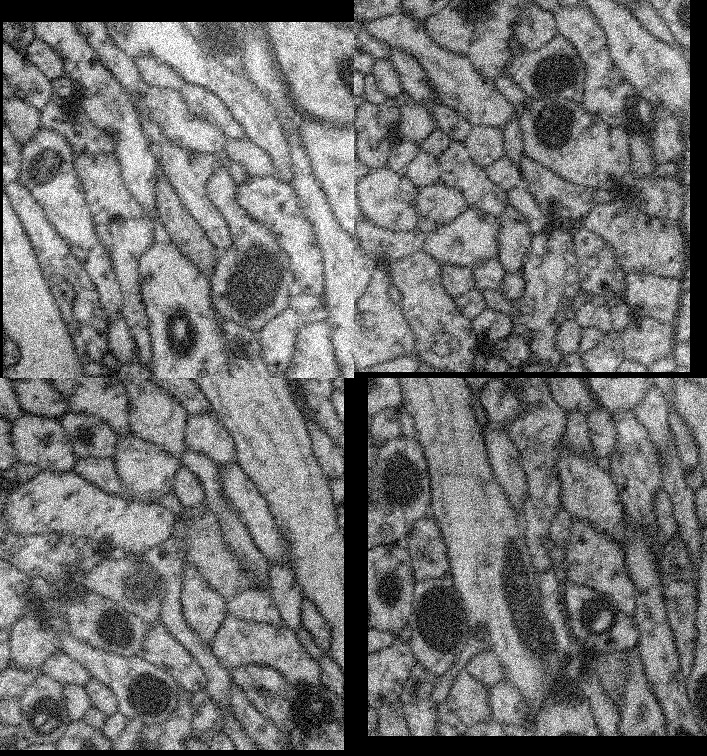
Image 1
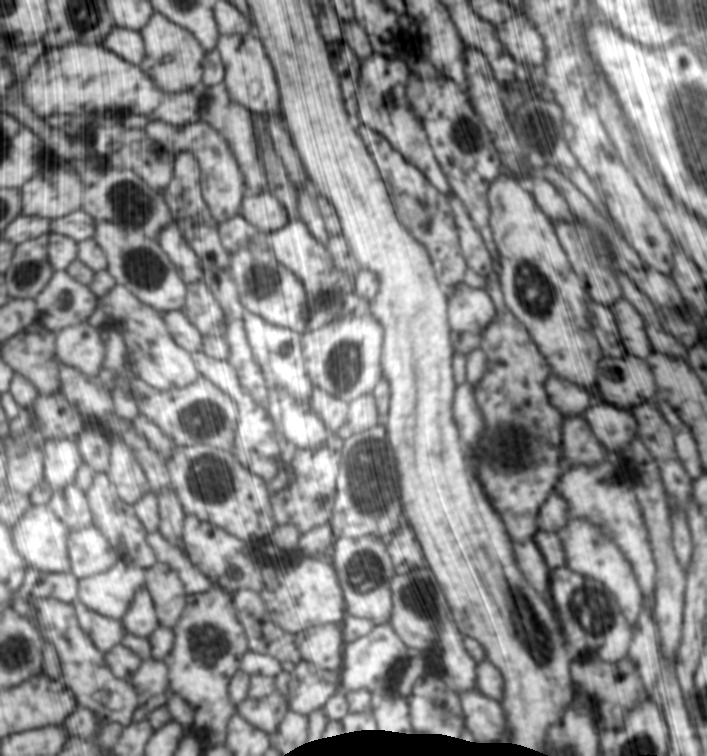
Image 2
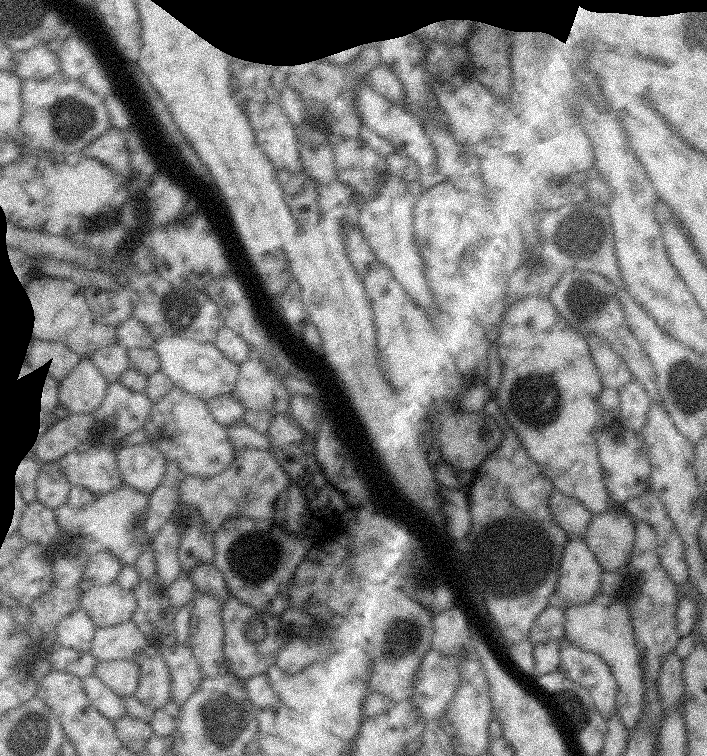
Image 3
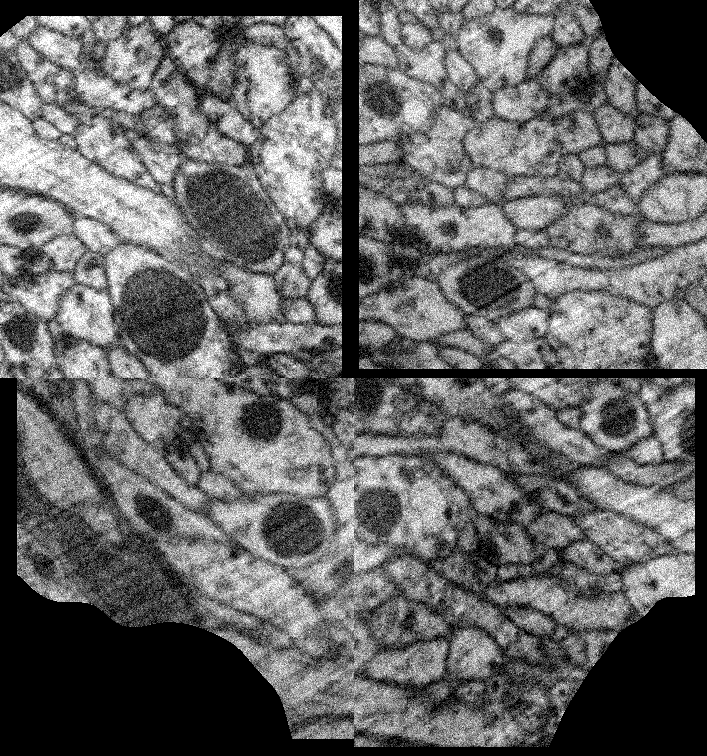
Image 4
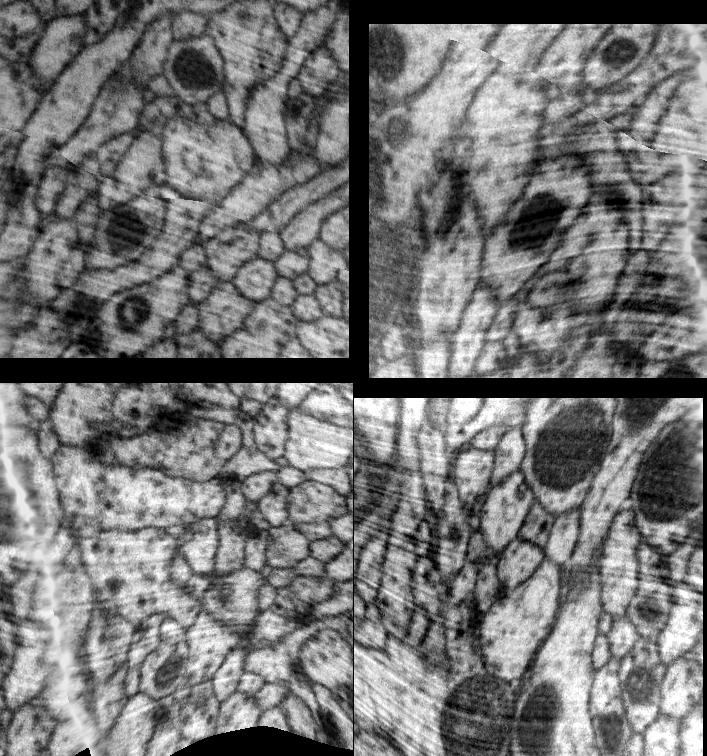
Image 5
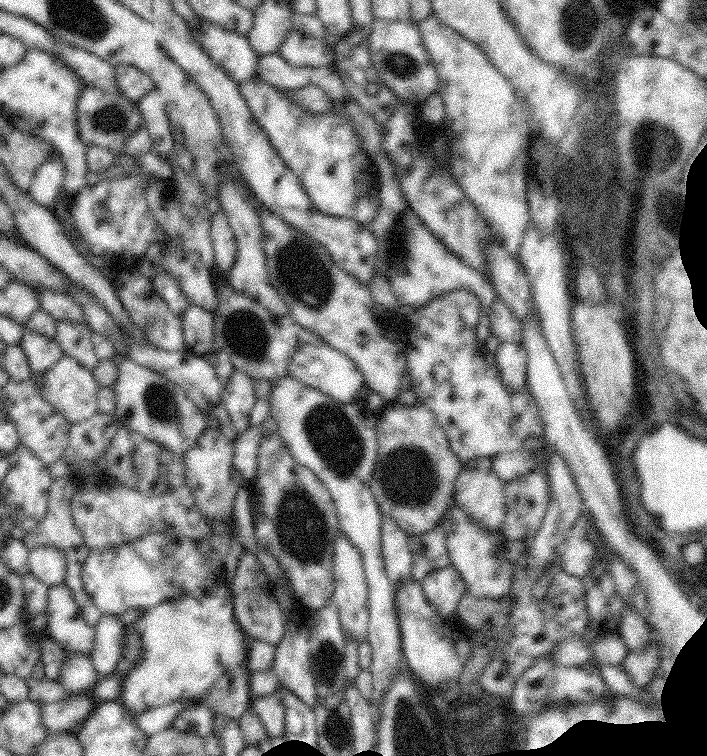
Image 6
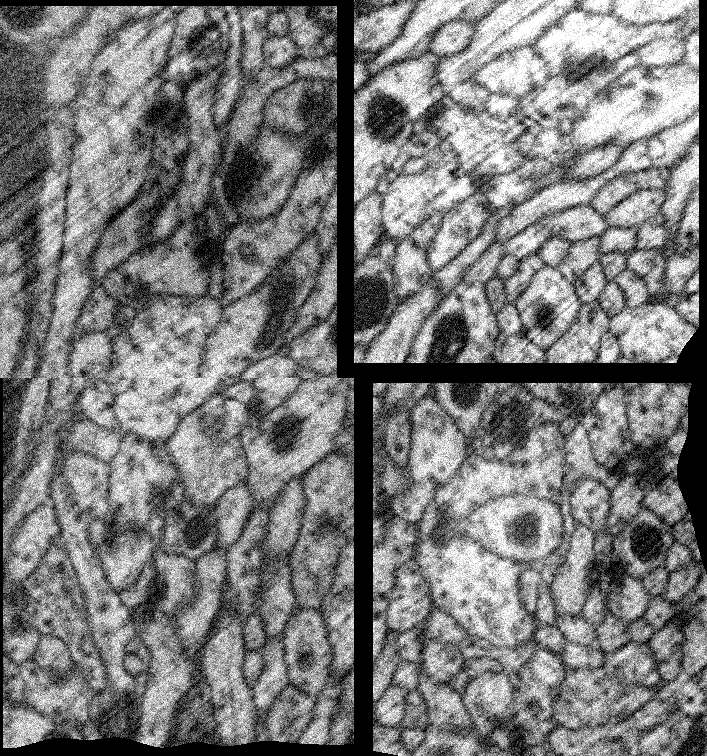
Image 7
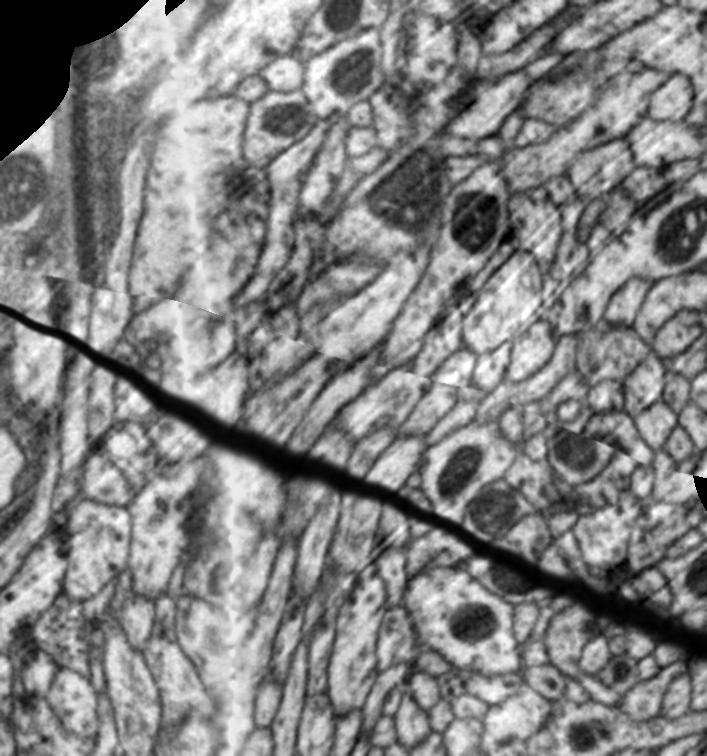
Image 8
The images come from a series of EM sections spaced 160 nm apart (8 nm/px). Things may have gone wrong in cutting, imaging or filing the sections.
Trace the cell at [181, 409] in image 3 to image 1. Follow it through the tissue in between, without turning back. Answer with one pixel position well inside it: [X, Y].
[537, 28]

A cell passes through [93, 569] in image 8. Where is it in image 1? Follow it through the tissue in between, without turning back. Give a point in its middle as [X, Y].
[602, 431]

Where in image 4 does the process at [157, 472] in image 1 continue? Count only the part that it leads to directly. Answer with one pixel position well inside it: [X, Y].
[686, 354]

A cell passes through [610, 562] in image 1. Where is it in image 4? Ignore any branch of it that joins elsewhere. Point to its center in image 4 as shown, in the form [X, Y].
[13, 262]

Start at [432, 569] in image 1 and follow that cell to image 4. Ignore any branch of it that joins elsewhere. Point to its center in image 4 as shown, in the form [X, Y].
[160, 161]

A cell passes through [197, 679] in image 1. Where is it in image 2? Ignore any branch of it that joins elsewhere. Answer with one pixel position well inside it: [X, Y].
[172, 242]

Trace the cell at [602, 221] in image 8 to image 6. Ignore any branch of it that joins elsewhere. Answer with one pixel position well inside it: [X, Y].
[21, 154]

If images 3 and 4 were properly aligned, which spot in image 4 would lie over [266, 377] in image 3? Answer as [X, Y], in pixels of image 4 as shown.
[489, 244]

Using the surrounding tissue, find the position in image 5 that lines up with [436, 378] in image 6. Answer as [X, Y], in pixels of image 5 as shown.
[581, 353]

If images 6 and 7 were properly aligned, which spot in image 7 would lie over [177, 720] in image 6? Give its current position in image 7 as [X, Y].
[484, 657]

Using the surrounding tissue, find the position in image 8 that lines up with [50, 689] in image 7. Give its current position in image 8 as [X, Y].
[57, 713]

